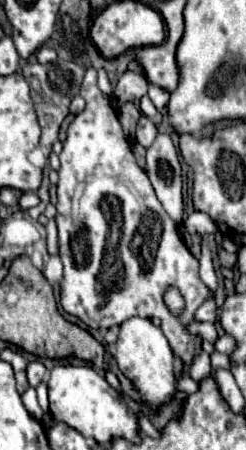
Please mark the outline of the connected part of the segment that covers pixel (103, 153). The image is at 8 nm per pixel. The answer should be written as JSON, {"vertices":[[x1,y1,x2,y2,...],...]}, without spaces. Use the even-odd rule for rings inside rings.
{"vertices":[[89,67,87,73,85,73,83,85,81,85,81,97,87,101,87,107,85,107,85,111,79,113,79,115,75,117,75,121,69,125,69,129,67,129,67,141,63,143,63,151,61,151,61,155,59,155,59,159,61,159,61,169,59,169,59,183,57,183,57,197,59,197,59,201,57,201,57,217,55,217,55,219,57,219,57,229,59,229,59,257,61,257,63,267,65,267,65,279,63,279,63,285,61,285,61,307,65,309,65,313,79,317,79,319,81,319,87,327,91,327,91,329,111,329,111,327,117,327,117,325,121,325,123,321,127,321,129,317,135,317,135,315,145,317,145,319,157,317,157,319,161,319,161,331,163,331,165,337,169,339,169,345,171,345,173,353,175,353,177,357,181,357,181,361,183,361,185,365,191,365,191,363,193,363,193,357,199,353,199,349,197,349,197,337,191,335,191,333,187,331,187,327,189,327,189,323,193,321,193,315,195,315,197,307,199,307,205,299,211,297,211,291,209,291,209,289,205,287,205,283,199,279,199,261,189,253,187,245,183,243,177,223,171,221,171,217,165,213,163,205,157,201,155,191,153,191,153,187,151,187,151,181,149,181,147,173,135,163,131,145,129,145,129,141,127,141,125,135,123,135,123,129,121,129,121,125,119,125,117,111,113,109,111,97,107,97,107,95,103,95,103,93,99,91,99,87,97,87,97,71,95,71,93,67],[169,287,179,289,179,293,181,293,183,299,185,299,185,307,183,307,183,313,181,313,181,315,173,315,173,313,169,311,169,307,165,305,165,301,163,301,163,295,165,295,165,291,167,291]]}

